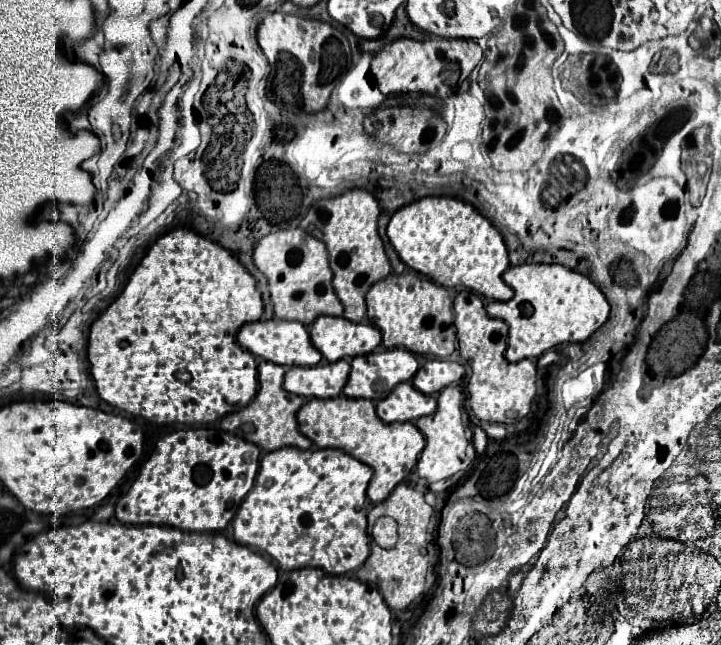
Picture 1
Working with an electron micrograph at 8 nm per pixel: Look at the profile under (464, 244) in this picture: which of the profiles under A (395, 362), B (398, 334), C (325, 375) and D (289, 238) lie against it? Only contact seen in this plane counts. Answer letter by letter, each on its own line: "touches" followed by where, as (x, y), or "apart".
A: apart
B: touches (429, 279)
C: apart
D: apart

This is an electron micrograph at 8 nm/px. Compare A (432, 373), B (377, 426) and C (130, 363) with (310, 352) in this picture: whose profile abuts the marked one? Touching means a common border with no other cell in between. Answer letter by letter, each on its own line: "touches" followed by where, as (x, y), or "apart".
A: apart
B: apart
C: touches (238, 341)

